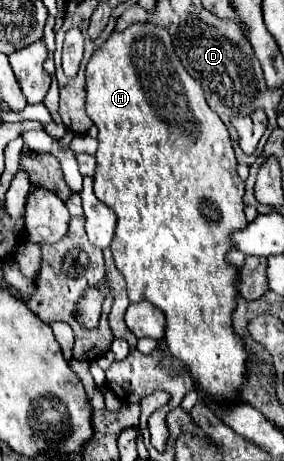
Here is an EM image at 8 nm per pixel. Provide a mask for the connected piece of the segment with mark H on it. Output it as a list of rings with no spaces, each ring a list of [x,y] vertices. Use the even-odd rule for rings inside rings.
[[[132,24],[128,26],[124,32],[112,32],[112,36],[94,52],[94,56],[90,58],[88,66],[86,66],[86,112],[92,118],[92,122],[98,128],[98,152],[96,152],[96,160],[98,160],[98,168],[94,174],[94,194],[100,202],[108,204],[114,214],[116,214],[116,232],[114,232],[114,240],[112,240],[112,254],[114,254],[114,262],[116,268],[122,272],[124,280],[126,280],[126,288],[128,288],[128,298],[130,302],[140,302],[140,300],[148,300],[152,302],[158,310],[164,312],[166,316],[166,332],[164,332],[164,340],[166,346],[170,350],[170,354],[174,358],[178,358],[188,374],[194,378],[196,382],[196,390],[200,394],[206,394],[206,398],[210,402],[228,406],[240,400],[240,392],[250,376],[248,364],[254,360],[254,352],[246,350],[242,338],[234,332],[232,326],[232,312],[236,308],[236,298],[238,298],[238,282],[240,282],[240,270],[232,264],[228,264],[226,256],[228,252],[234,248],[232,246],[232,234],[236,230],[244,230],[244,226],[248,226],[246,214],[244,214],[244,182],[240,180],[238,172],[236,172],[236,158],[234,158],[234,150],[230,144],[230,136],[226,126],[222,124],[222,120],[208,108],[204,92],[200,88],[200,84],[188,76],[188,72],[184,70],[182,62],[178,60],[174,46],[172,46],[172,38],[168,34],[166,28],[162,26],[154,26],[154,24]]]

